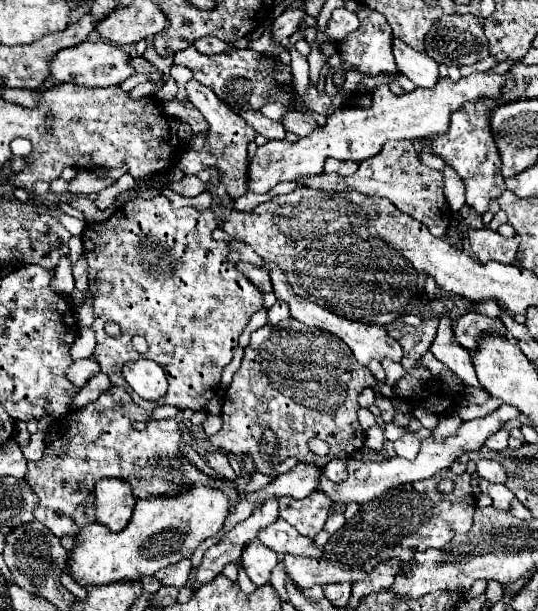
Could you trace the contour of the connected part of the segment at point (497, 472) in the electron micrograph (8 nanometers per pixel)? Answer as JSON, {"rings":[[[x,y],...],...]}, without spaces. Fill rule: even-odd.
{"rings":[[[485,458],[477,461],[476,471],[481,478],[493,483],[505,484],[508,477],[506,471],[499,462]]]}

